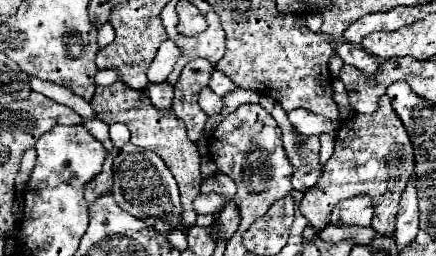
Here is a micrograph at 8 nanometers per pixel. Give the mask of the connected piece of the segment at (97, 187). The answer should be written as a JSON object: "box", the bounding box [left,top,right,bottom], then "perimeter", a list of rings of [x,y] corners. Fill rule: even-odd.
{"box":[84,154,112,202],"perimeter":[[[106,154],[104,168],[102,168],[102,172],[98,174],[98,178],[92,178],[92,180],[86,184],[84,198],[86,198],[86,202],[94,202],[96,196],[100,196],[100,194],[104,194],[104,192],[110,192],[110,190],[112,190],[112,156]]]}

